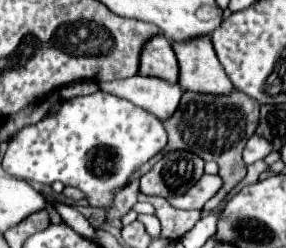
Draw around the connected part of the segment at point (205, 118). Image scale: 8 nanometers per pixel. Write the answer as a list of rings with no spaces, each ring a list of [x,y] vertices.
[[[236,89],[232,91],[232,95],[226,95],[226,97],[200,95],[200,93],[190,93],[190,91],[186,91],[186,93],[182,95],[180,107],[176,109],[174,117],[170,117],[168,121],[164,121],[164,129],[166,129],[166,133],[168,133],[168,145],[160,152],[160,155],[155,155],[144,167],[140,167],[140,169],[130,177],[130,181],[136,179],[136,177],[140,177],[142,173],[150,171],[150,169],[154,167],[154,163],[156,163],[158,159],[162,159],[162,157],[170,153],[170,151],[192,151],[192,153],[198,153],[198,157],[202,157],[204,161],[216,161],[218,167],[220,167],[220,173],[218,173],[218,175],[222,177],[224,185],[222,185],[222,189],[204,205],[204,211],[220,209],[220,207],[226,203],[228,193],[230,193],[230,191],[244,179],[244,175],[246,175],[246,165],[244,165],[244,161],[242,161],[242,149],[244,149],[246,141],[254,135],[254,129],[258,127],[258,115],[260,115],[260,103],[254,101],[254,99],[250,99],[250,97],[246,97],[244,93],[240,93],[240,91],[236,91]]]

